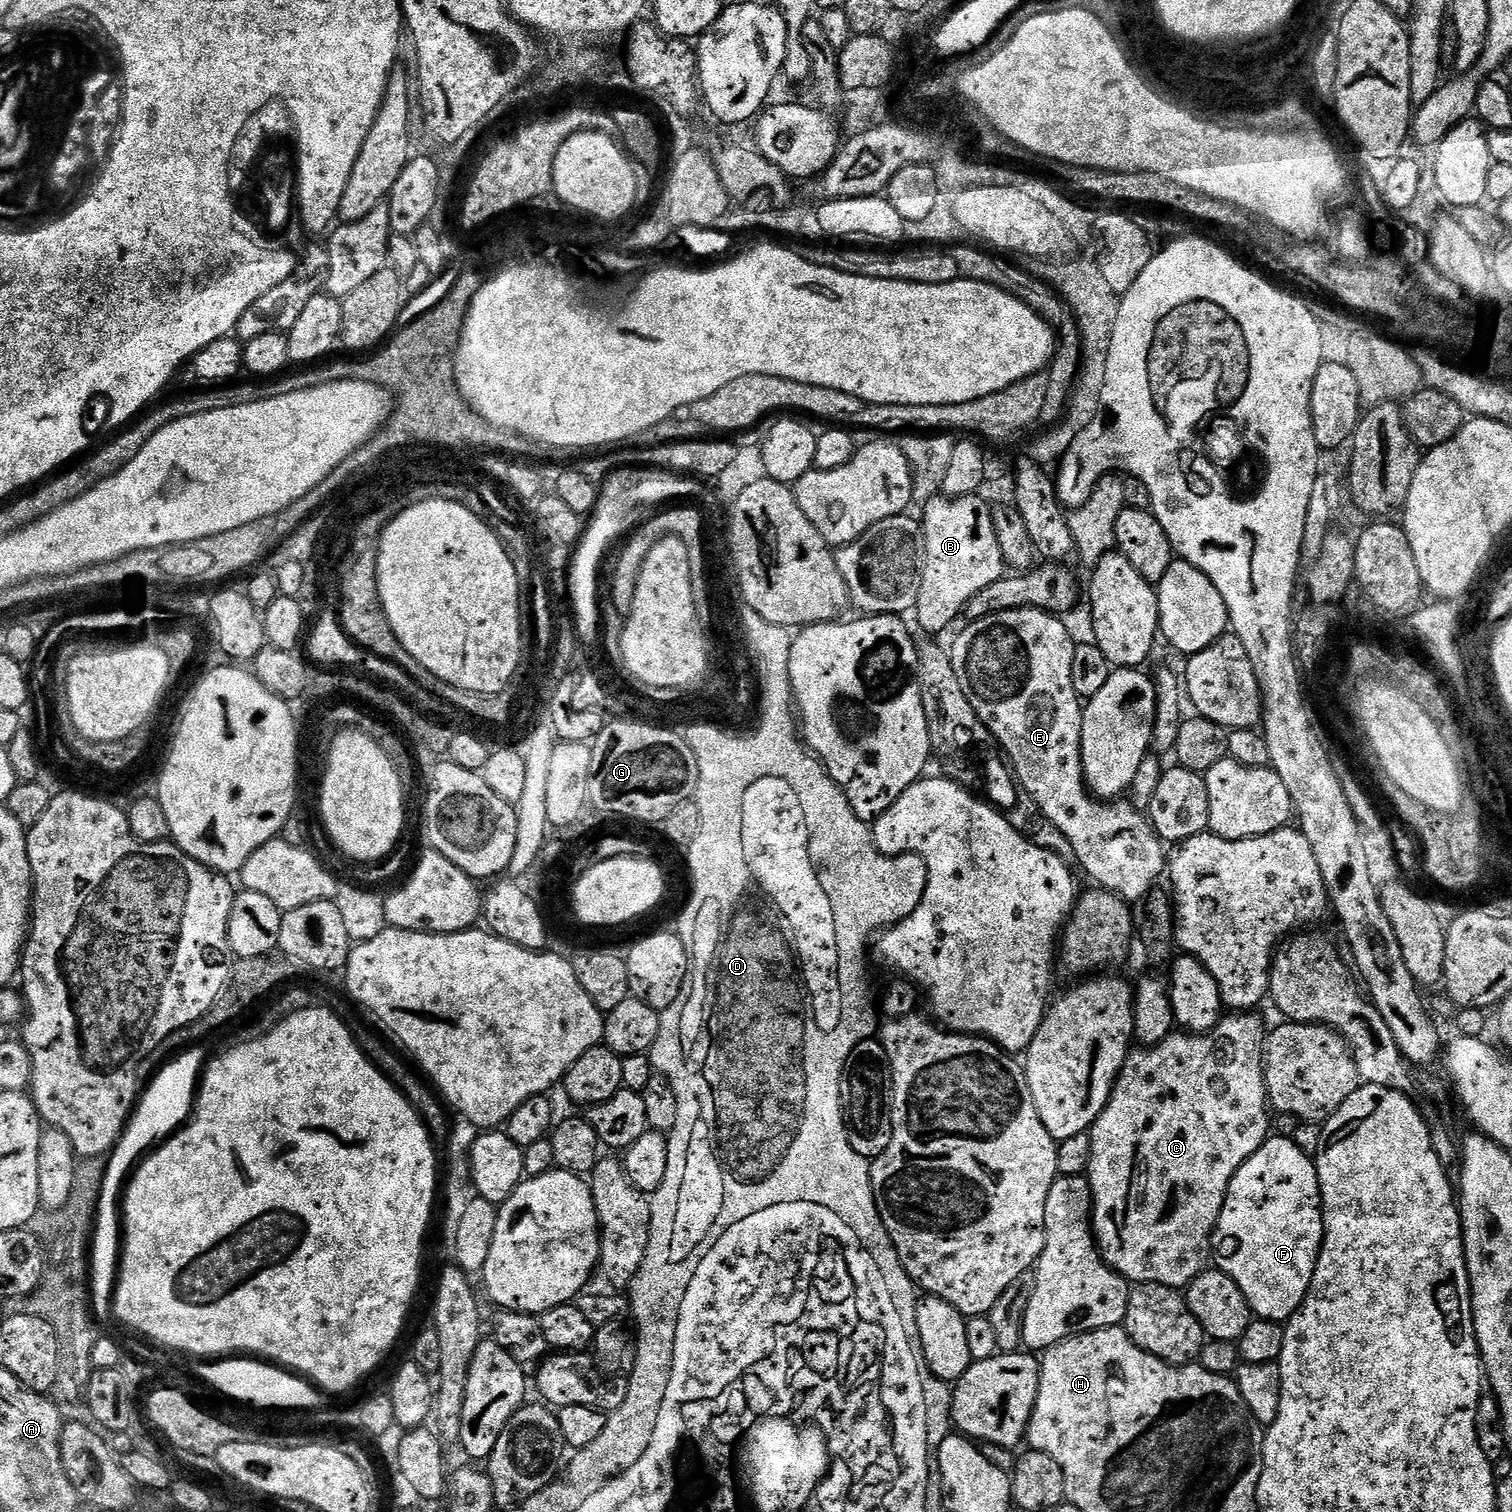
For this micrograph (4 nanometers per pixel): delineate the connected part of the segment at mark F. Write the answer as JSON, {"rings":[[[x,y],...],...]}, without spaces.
{"rings":[[[1273,1135],[1271,1138],[1265,1140],[1264,1145],[1234,1174],[1234,1178],[1226,1190],[1226,1196],[1222,1202],[1222,1208],[1216,1219],[1216,1224],[1212,1228],[1210,1237],[1210,1260],[1211,1263],[1212,1260],[1216,1263],[1213,1265],[1219,1271],[1226,1273],[1230,1278],[1234,1278],[1238,1290],[1242,1290],[1242,1294],[1246,1298],[1248,1308],[1251,1310],[1253,1317],[1261,1320],[1287,1322],[1304,1305],[1304,1299],[1308,1296],[1308,1287],[1316,1269],[1316,1260],[1320,1256],[1320,1244],[1324,1240],[1324,1213],[1320,1210],[1320,1183],[1318,1182],[1313,1157],[1307,1156],[1302,1150],[1298,1150],[1296,1143],[1287,1135],[1275,1136]]]}

